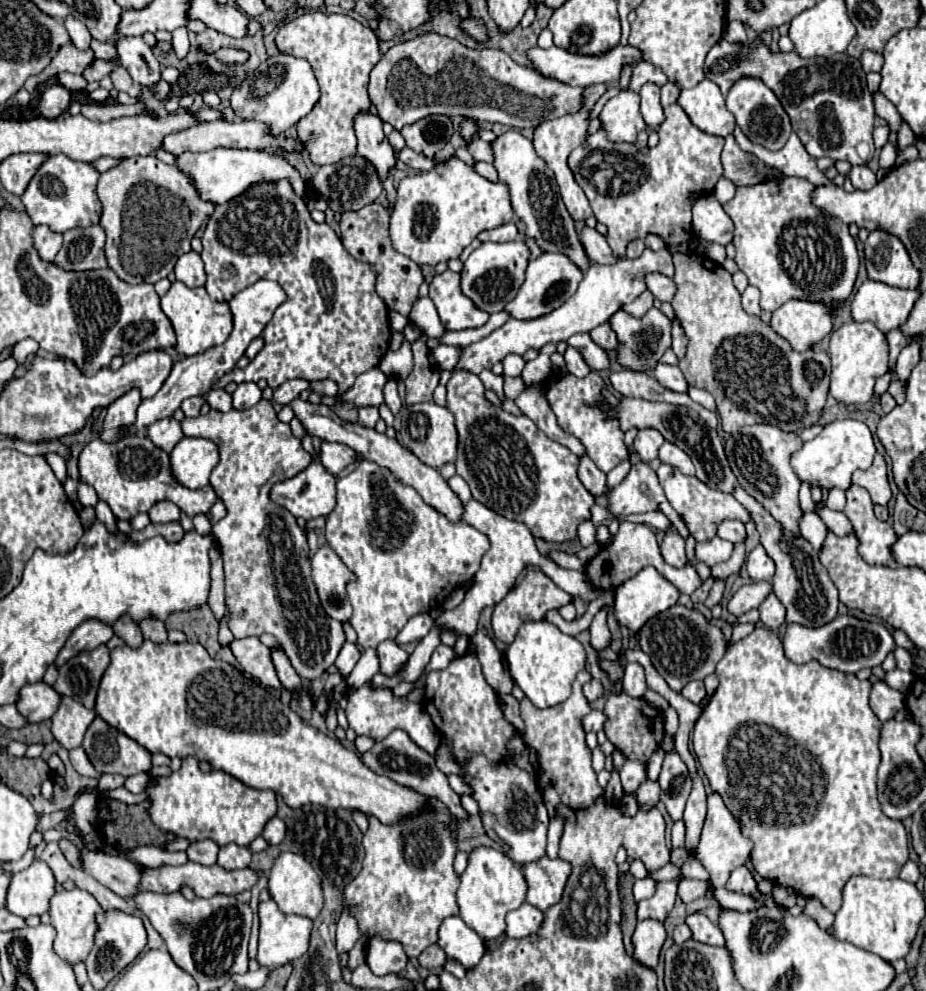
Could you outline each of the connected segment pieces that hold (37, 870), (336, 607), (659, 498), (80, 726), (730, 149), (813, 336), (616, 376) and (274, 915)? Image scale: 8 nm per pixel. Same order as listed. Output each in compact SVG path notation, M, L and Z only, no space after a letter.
M36 859L28 869L12 875L6 909L18 917L44 915L48 911L48 901L54 895L56 879L50 873L50 867Z
M328 545L320 547L312 557L312 579L324 611L336 621L348 621L352 605L346 595L346 583L354 581L354 573Z
M642 461L632 465L628 477L608 493L606 509L610 515L618 515L618 517L660 509L664 515L670 517L670 521L684 539L688 539L690 535L686 523L666 501L656 473L648 467L648 463Z
M62 695L58 711L52 715L52 735L68 751L76 749L82 745L82 737L94 717L96 713L92 709Z
M734 135L726 137L724 151L722 151L722 165L724 165L724 177L738 187L756 185L768 179L780 183L786 177L780 169L766 165L764 161L760 161L756 155L748 151L742 151Z
M794 299L772 313L770 327L796 351L806 351L832 331L834 317L834 305Z
M620 369L610 373L610 385L614 387L614 391L618 391L624 397L642 397L646 401L664 401L664 403L672 403L672 405L684 405L694 409L710 427L718 427L718 417L716 413L704 409L702 405L694 403L688 395L684 393L674 393L666 387L662 387L654 375L648 373L634 373L628 369Z
M272 899L258 905L258 917L260 917L260 941L258 941L258 963L260 965L276 969L306 953L310 931L312 931L312 919L302 917L302 915L284 915Z

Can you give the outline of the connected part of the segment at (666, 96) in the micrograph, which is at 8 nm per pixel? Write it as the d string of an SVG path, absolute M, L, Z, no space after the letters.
M666 83L666 85L662 87L662 105L668 107L668 105L676 103L678 95L680 95L680 89L678 89L674 83Z

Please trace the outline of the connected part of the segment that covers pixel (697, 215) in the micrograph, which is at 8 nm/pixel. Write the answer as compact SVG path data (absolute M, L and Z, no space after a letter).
M714 195L698 197L698 201L694 201L692 229L696 239L714 241L720 245L728 245L734 237L734 223L724 213L722 205L714 199Z

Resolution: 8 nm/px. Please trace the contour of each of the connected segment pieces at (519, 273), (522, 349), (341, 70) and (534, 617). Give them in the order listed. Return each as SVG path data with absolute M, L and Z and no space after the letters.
M508 241L508 243L482 243L478 249L470 253L464 261L462 277L462 293L474 301L474 305L486 313L498 313L504 309L508 301L512 301L518 293L518 287L524 283L524 273L528 265L530 251L524 241Z
M646 247L640 257L636 259L622 257L616 265L592 265L584 275L584 279L580 281L578 291L562 307L548 313L546 317L538 317L532 321L508 319L500 329L496 329L482 341L464 347L456 369L466 369L478 375L480 371L490 369L494 363L502 361L510 353L524 355L528 349L542 349L546 343L558 345L560 341L566 341L574 333L590 333L594 327L606 323L620 305L626 305L634 301L638 295L642 295L648 289L646 275L650 273L662 273L666 277L674 277L672 255L666 247L660 251L652 251L650 247Z
M316 11L296 17L280 27L276 35L276 47L286 55L306 59L312 65L320 85L318 105L314 105L314 109L296 125L298 141L302 141L310 161L314 165L328 165L338 163L344 157L354 157L354 117L358 113L370 111L372 101L368 95L368 75L382 59L378 37L374 35L374 31L350 15L328 15Z
M530 569L522 577L522 581L496 605L496 609L492 613L492 629L494 629L494 635L502 643L510 645L510 641L514 641L516 631L520 629L522 623L526 623L526 621L544 621L544 617L546 617L548 611L552 611L552 609L558 611L560 607L564 607L564 605L568 605L572 601L574 601L574 597L568 595L566 591L562 591L558 585L554 585L554 581L548 575L544 575L542 571Z

